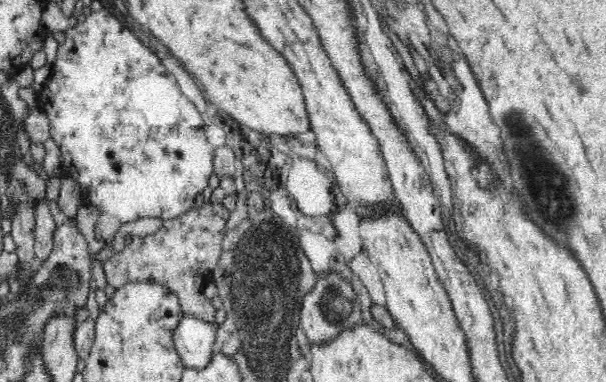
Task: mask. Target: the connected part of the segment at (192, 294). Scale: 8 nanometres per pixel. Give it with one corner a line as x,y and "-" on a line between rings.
207,201
201,207
193,206
176,219
165,220
161,231
156,231
155,235
137,236
135,247
124,247
119,253
119,271
107,271
113,267
109,267
109,261
105,261
106,282
120,288
130,282
157,280
179,294
180,306
185,316
215,323
216,311
211,305
212,300
201,293
204,290
203,285
207,284
205,279
218,264
229,214
223,204
211,204

